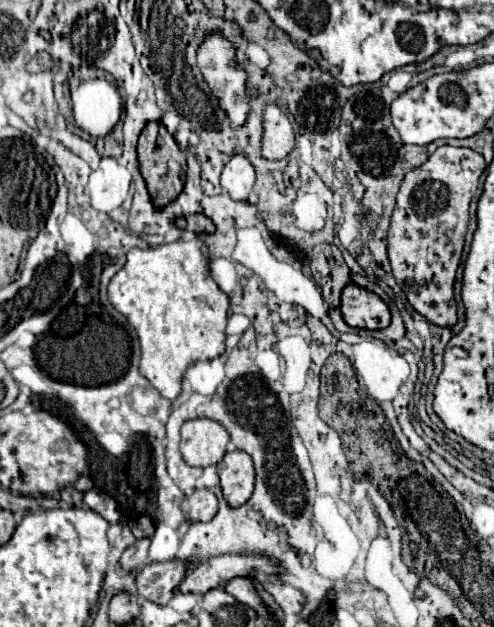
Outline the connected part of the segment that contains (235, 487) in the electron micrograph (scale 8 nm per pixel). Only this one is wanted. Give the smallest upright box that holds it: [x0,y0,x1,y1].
[216,451,254,507]

